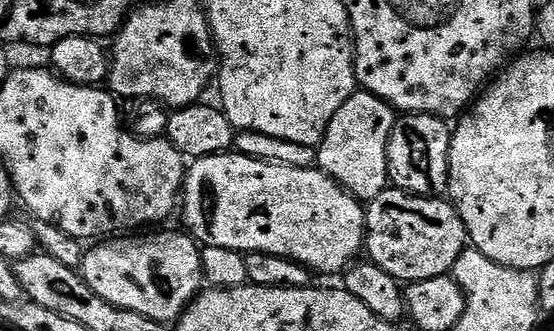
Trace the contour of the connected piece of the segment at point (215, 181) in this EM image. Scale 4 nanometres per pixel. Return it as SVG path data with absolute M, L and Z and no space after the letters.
M236 151L216 153L210 157L199 157L188 166L185 175L183 213L184 209L186 225L184 225L184 228L191 231L192 236L196 238L202 246L210 245L211 247L227 247L231 251L239 251L243 254L266 253L267 255L275 255L276 257L286 257L295 263L299 263L303 268L312 271L314 274L337 272L337 274L340 274L362 256L365 247L366 206L362 204L362 202L358 201L357 198L352 197L350 193L346 193L345 189L341 185L337 184L334 177L328 177L326 173L322 173L321 170L316 167L304 169L303 167L275 165L271 161L251 159L247 155L243 155Z

